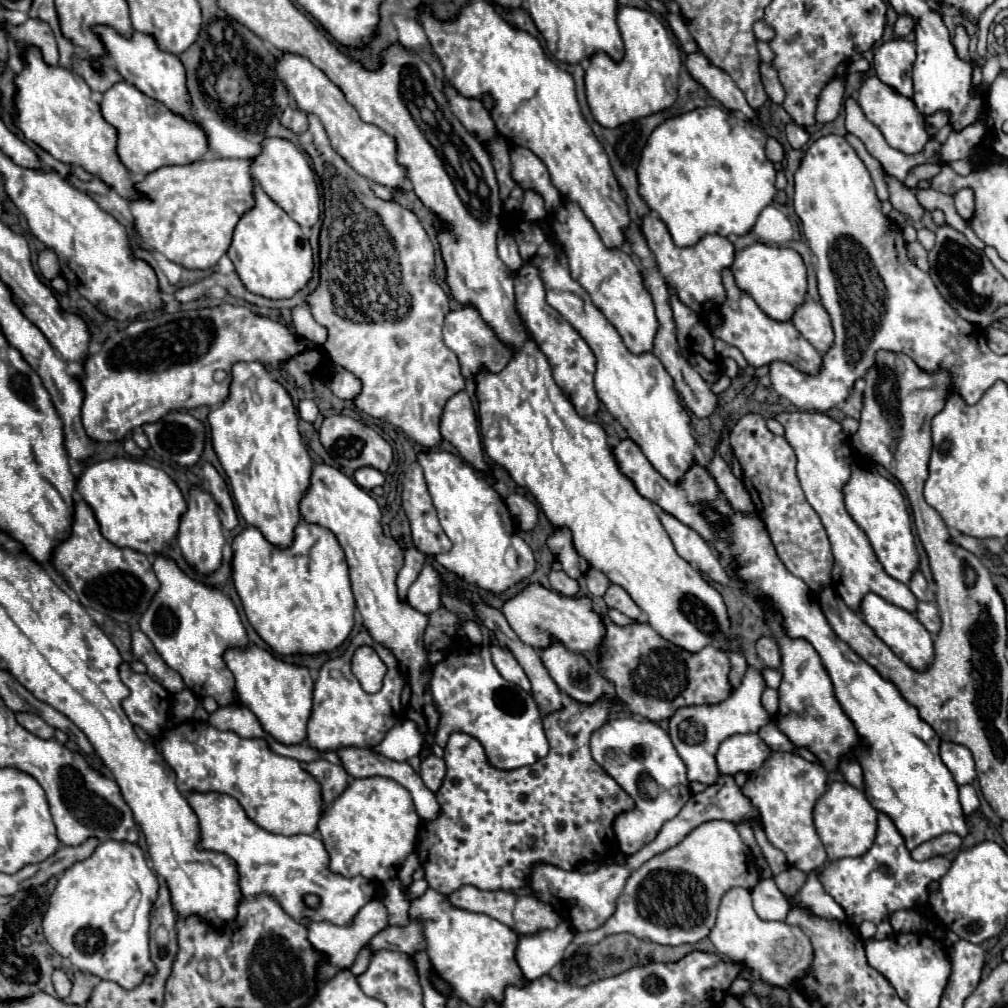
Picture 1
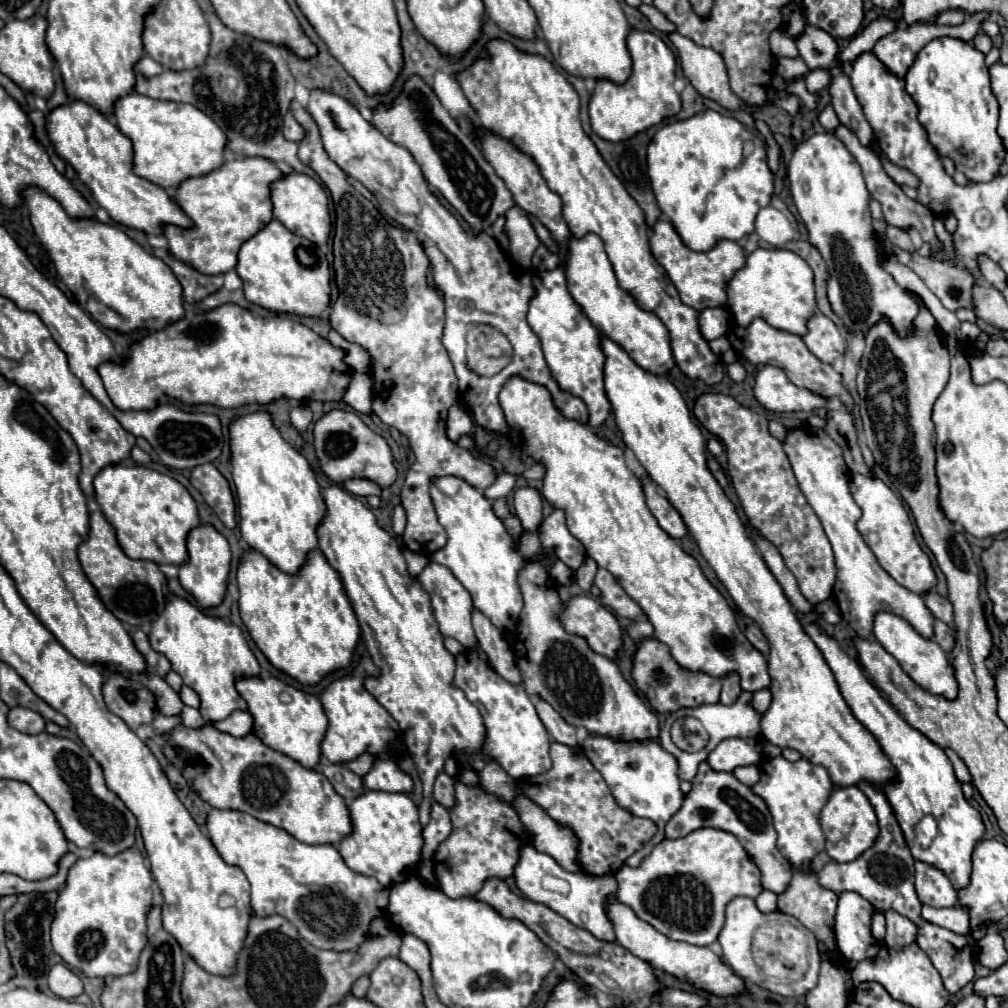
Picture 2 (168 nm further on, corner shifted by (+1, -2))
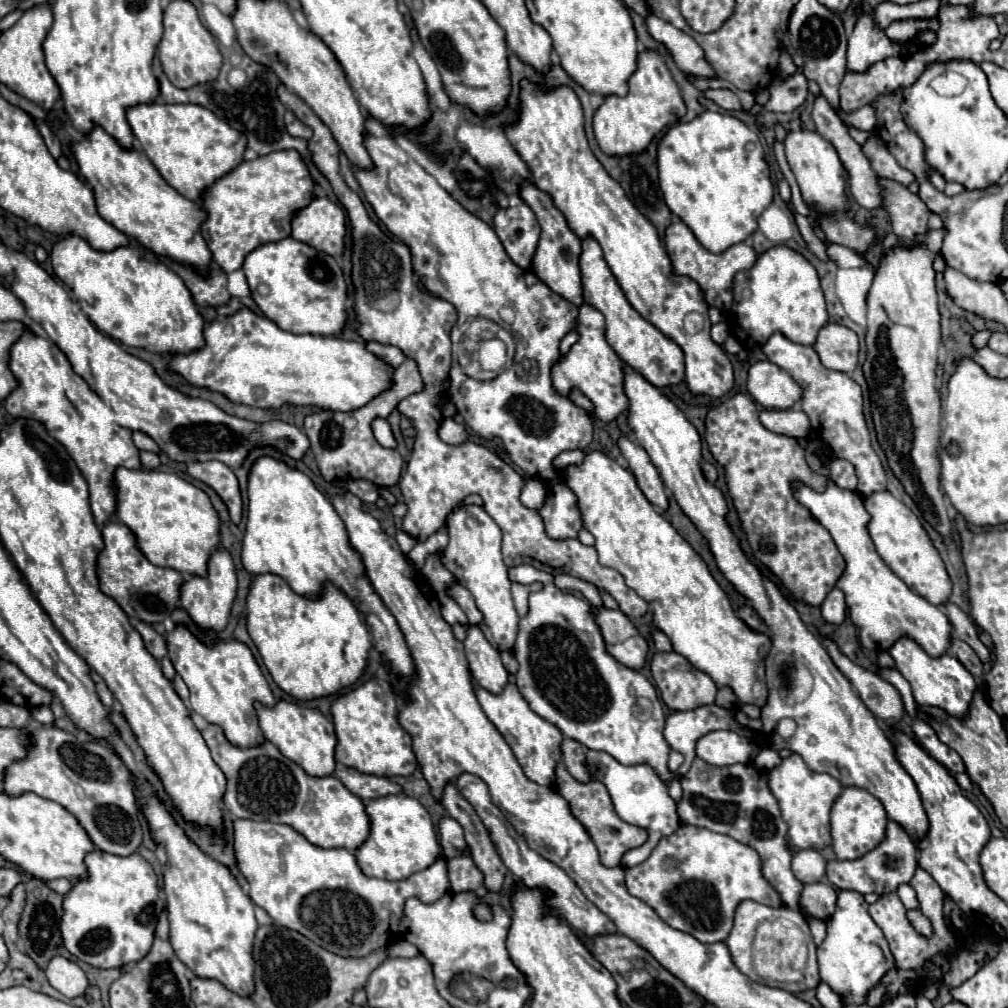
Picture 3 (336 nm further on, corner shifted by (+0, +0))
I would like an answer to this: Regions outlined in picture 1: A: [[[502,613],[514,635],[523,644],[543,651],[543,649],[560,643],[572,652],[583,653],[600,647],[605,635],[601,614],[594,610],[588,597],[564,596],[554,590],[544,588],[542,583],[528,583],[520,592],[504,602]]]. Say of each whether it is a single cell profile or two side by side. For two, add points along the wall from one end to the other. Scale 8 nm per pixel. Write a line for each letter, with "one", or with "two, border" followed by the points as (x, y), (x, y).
A: one

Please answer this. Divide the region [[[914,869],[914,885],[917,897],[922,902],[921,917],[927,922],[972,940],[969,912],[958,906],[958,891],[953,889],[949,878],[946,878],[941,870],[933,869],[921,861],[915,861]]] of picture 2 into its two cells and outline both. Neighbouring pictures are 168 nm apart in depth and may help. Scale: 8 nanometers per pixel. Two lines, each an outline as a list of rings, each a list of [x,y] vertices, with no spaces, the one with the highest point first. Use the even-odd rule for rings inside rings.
[[[915,861],[914,869],[914,885],[917,897],[922,902],[922,905],[934,908],[950,908],[951,906],[958,905],[958,891],[953,889],[949,878],[946,878],[941,870],[933,869],[921,861]]]
[[[922,905],[921,917],[927,922],[932,922],[941,928],[946,928],[955,934],[966,936],[972,940],[969,912],[961,906],[934,908]]]

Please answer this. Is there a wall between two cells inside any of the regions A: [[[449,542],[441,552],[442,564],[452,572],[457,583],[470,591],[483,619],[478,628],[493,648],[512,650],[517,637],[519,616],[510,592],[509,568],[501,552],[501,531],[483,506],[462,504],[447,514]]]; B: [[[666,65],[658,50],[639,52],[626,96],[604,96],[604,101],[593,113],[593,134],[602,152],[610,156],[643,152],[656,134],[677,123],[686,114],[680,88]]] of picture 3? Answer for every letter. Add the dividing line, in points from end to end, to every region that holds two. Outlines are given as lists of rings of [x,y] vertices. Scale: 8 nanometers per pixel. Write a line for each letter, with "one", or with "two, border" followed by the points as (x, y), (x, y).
A: one
B: one

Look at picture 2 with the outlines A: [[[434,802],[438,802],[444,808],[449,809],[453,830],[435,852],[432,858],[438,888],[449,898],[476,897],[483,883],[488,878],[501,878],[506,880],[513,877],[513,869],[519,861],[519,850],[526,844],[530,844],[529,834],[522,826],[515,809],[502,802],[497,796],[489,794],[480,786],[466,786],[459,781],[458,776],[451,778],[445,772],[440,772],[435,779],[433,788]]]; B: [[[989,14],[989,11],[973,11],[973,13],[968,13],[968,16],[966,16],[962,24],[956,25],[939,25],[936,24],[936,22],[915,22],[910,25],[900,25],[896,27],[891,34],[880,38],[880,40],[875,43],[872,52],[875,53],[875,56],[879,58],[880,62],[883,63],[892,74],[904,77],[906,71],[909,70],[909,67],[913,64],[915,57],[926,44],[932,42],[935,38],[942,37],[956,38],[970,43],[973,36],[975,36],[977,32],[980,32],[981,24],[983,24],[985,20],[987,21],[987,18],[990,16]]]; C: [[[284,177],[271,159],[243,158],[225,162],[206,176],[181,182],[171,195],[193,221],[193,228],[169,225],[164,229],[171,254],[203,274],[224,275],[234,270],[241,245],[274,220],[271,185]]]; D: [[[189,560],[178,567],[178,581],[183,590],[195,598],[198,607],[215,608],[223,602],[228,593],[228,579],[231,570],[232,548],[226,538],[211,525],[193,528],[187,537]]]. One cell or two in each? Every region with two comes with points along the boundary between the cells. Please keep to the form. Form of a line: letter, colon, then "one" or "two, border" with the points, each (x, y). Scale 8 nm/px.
A: two, border (454, 778), (455, 803), (449, 809)
B: one
C: one
D: one

